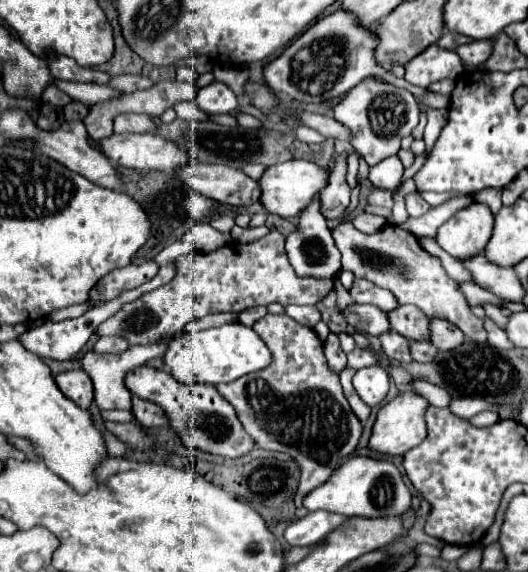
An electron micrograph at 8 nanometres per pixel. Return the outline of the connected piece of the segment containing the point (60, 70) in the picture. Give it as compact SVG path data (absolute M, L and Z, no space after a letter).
M51 57L47 59L47 65L53 73L53 77L63 79L63 81L81 81L81 83L97 83L97 85L107 85L109 83L109 75L99 71L99 69L91 69L91 67L79 67L75 63L75 59L69 57Z

